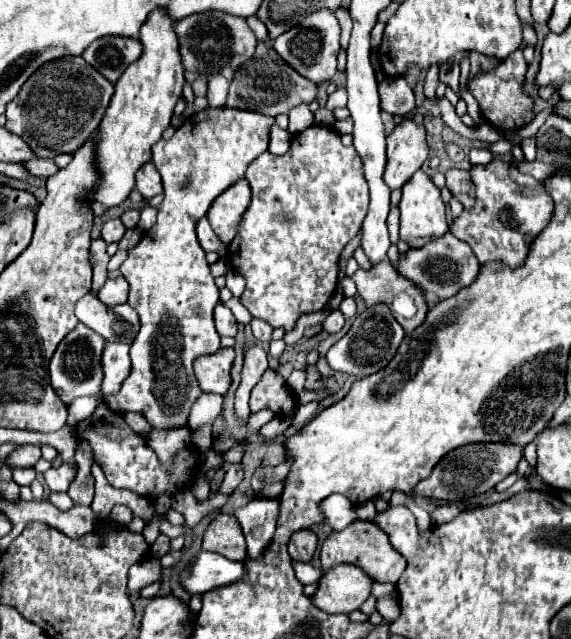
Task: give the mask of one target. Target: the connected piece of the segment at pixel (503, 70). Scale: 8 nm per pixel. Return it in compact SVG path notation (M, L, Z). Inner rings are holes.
M517 49L497 69L485 75L477 75L473 81L469 81L469 89L475 95L483 117L491 125L495 125L501 133L507 133L511 129L521 129L525 121L531 121L535 117L533 101L521 91L523 81L525 81L525 71L527 71L527 63L523 59L523 51Z

